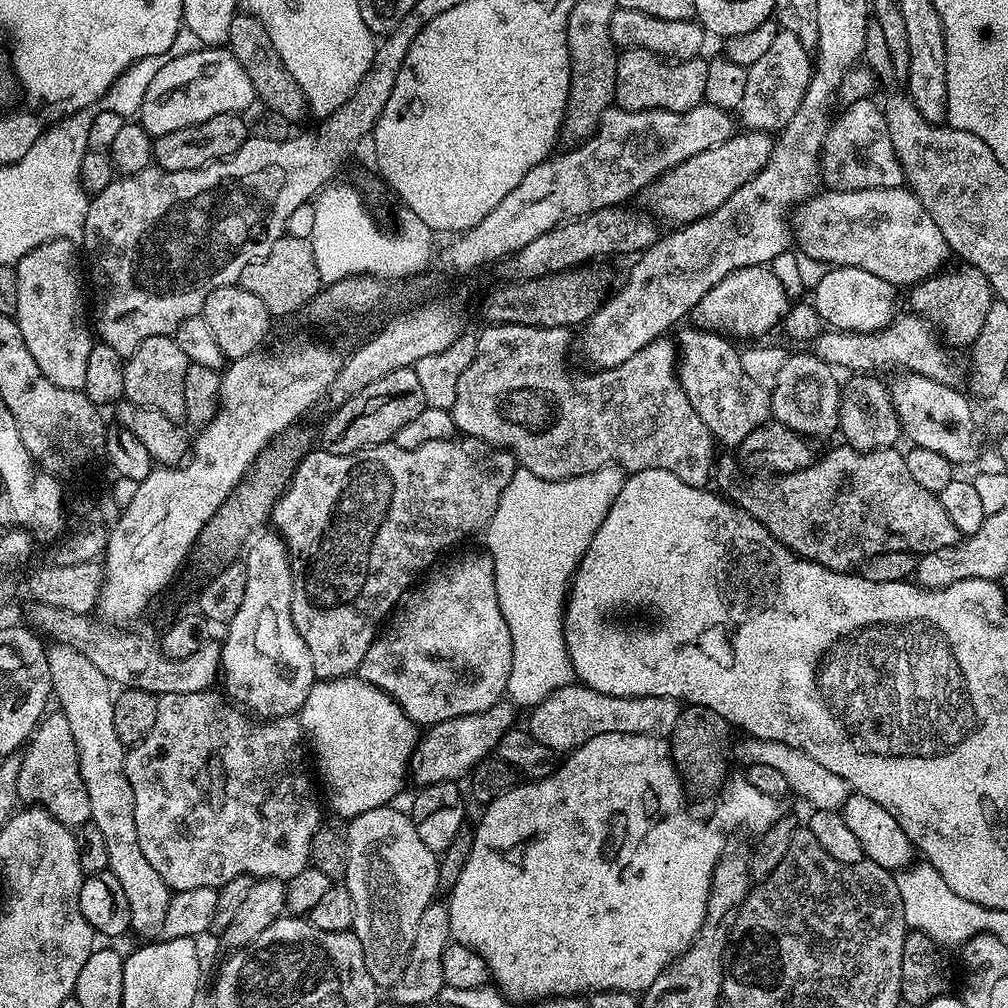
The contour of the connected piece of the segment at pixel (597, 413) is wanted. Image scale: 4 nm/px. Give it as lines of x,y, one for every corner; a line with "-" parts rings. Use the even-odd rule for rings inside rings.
493,324
485,327
485,329
485,332
476,340
476,358
466,370
468,380
472,380
472,392
476,392
476,396
484,396
484,392
488,392
488,396
496,396
496,400
499,400
500,394
506,390
534,386
534,396
541,396
541,394
552,396
552,412
556,412
556,416
560,416
560,424
556,424
556,428
560,428
560,432
564,432
564,436
568,436
568,440
572,440
572,436
576,436
576,444
572,444
572,448
576,448
576,460
580,460
580,476
587,476
589,472
597,472
599,468
609,466
619,466
628,474
651,468
661,468
662,470
670,470
679,480
695,488
705,487
709,483
707,480
711,478
712,472
714,476
714,464
712,468
714,437
712,431
706,426
706,422
702,422
702,418
698,418
694,406
690,406
686,394
680,388
678,383
678,348
673,341
671,344
668,338
652,340
644,349
638,350
632,358
622,362
616,368
601,368
594,371
593,376
584,376
581,380
575,380
564,369
564,359
568,356
568,343
572,340
571,331
568,328
539,328
533,324

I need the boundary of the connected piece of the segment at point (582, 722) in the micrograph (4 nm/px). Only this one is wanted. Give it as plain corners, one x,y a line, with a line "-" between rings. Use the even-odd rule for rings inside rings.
573,682
554,690
541,702
531,709
532,716
526,723
526,731
542,746
550,746
558,754
572,752
578,746
590,742
590,738
598,738
598,734
642,734
643,736
671,737
674,726
678,726
681,701
672,700
669,696
611,696
602,694
593,688
585,688
579,682

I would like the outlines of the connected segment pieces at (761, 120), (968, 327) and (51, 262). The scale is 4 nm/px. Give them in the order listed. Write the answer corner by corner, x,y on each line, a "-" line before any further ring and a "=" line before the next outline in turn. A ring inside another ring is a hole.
777,31
773,45
758,62
748,67
746,94
738,115
745,129
776,134
792,119
802,103
814,71
814,60
809,49
792,32
=
971,266
952,267
945,267
911,289
911,311
935,325
949,345
971,346
978,338
978,334
982,334
982,326
986,322
986,310
990,310
994,293
988,280
978,269
=
48,240
45,244
39,244
34,250
30,250
30,254
26,254
14,266
16,269
16,281
18,282
18,290
16,292
16,307
14,309
14,319
16,324
22,330
22,338
26,342
26,346
30,350
30,354
34,358
34,362
39,360
84,360
84,356
90,358
90,350
94,343
94,332
90,327
90,308
84,305
84,280
86,284
86,276
80,273
80,256
76,253
77,245
70,240

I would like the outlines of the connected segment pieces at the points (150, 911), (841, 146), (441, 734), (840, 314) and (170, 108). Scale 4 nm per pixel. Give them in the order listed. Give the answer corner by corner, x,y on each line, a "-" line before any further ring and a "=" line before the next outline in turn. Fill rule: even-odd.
53,643
48,648
48,661
52,671
52,691
54,700
58,703
59,711
64,713
66,722
70,722
70,731
74,734
74,742
80,751
80,773
86,782
86,788
90,794
90,810
92,811
91,823
102,830
102,838
106,838
106,850
108,851
108,868
122,882
122,888
126,890
127,901
130,902
130,918
132,919
131,931
152,932
161,927
168,913
168,901
170,890
162,878
158,878
158,870
150,866
146,860
146,854
142,852
142,846
138,844
138,830
134,820
134,794
130,782
124,773
124,758
126,746
118,738
118,730
114,730
114,684
102,674
98,667
90,662
86,655
69,645
=
856,98
844,114
831,125
820,154
818,168
829,189
837,192
874,190
875,188
903,188
904,171
890,142
890,130
883,107
872,98
=
501,702
490,706
481,712
474,714
466,714
458,718
450,718
444,720
440,724
431,725
427,729
428,732
419,737
415,752
412,753
410,761
410,776
417,780
417,785
423,786
425,784
437,784
443,780
451,780
453,782
459,781
459,776
467,777
476,765
481,764
484,760
489,759
495,753
496,747
500,739
505,736
510,729
514,727
514,720
512,720
513,705
508,702
=
829,267
828,272
816,284
816,293
810,297
811,303
821,321
829,329
842,332
881,332
898,315
896,309
897,289
882,278
861,268
=
205,47
198,49
198,51
190,54
186,54
185,57
176,58
168,66
163,67
158,75
154,77
153,84
146,90
145,100
138,106
138,123
140,123
146,131
151,134
153,138
161,136
162,134
170,134
170,130
182,130
182,126
194,126
198,122
206,122
206,118
214,118
218,114
230,114
231,112
237,114
247,113
247,108
251,106
252,103
257,103
258,97
254,86
250,82
250,78
246,74
246,70
238,62
238,58
232,53
227,47

